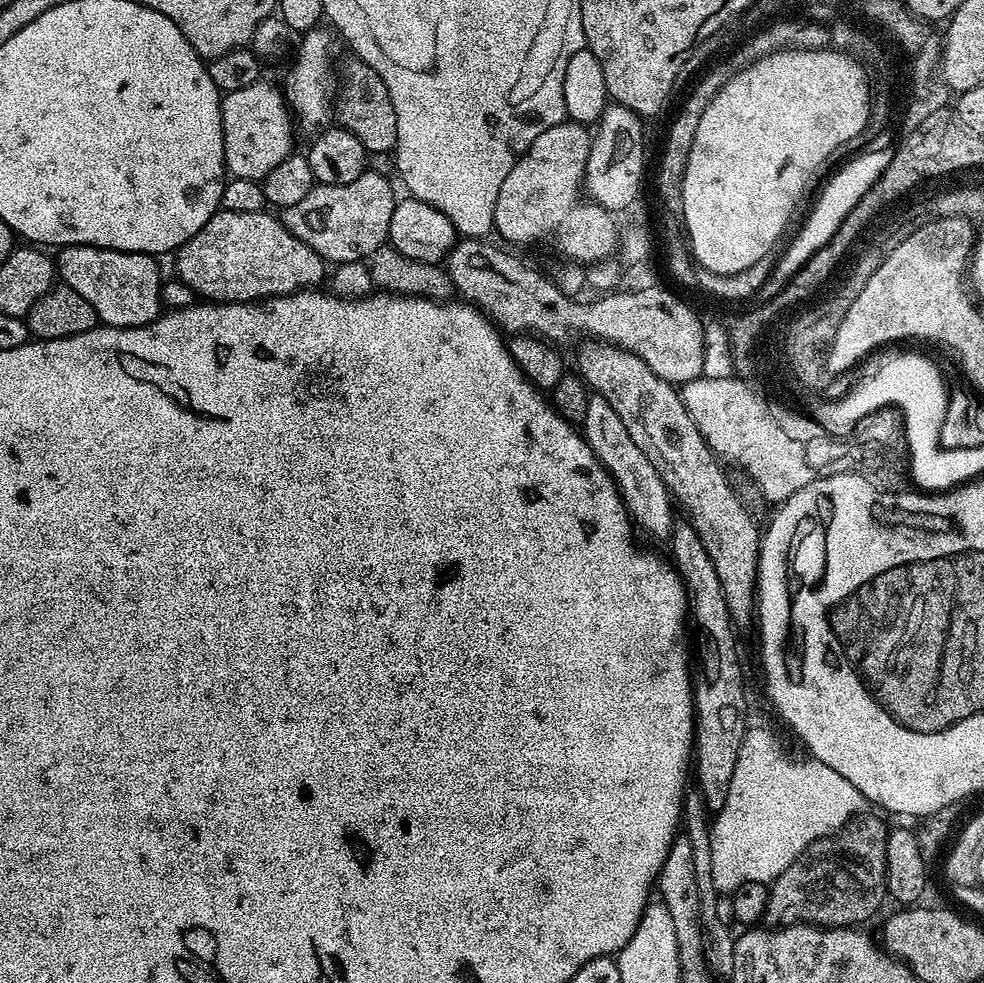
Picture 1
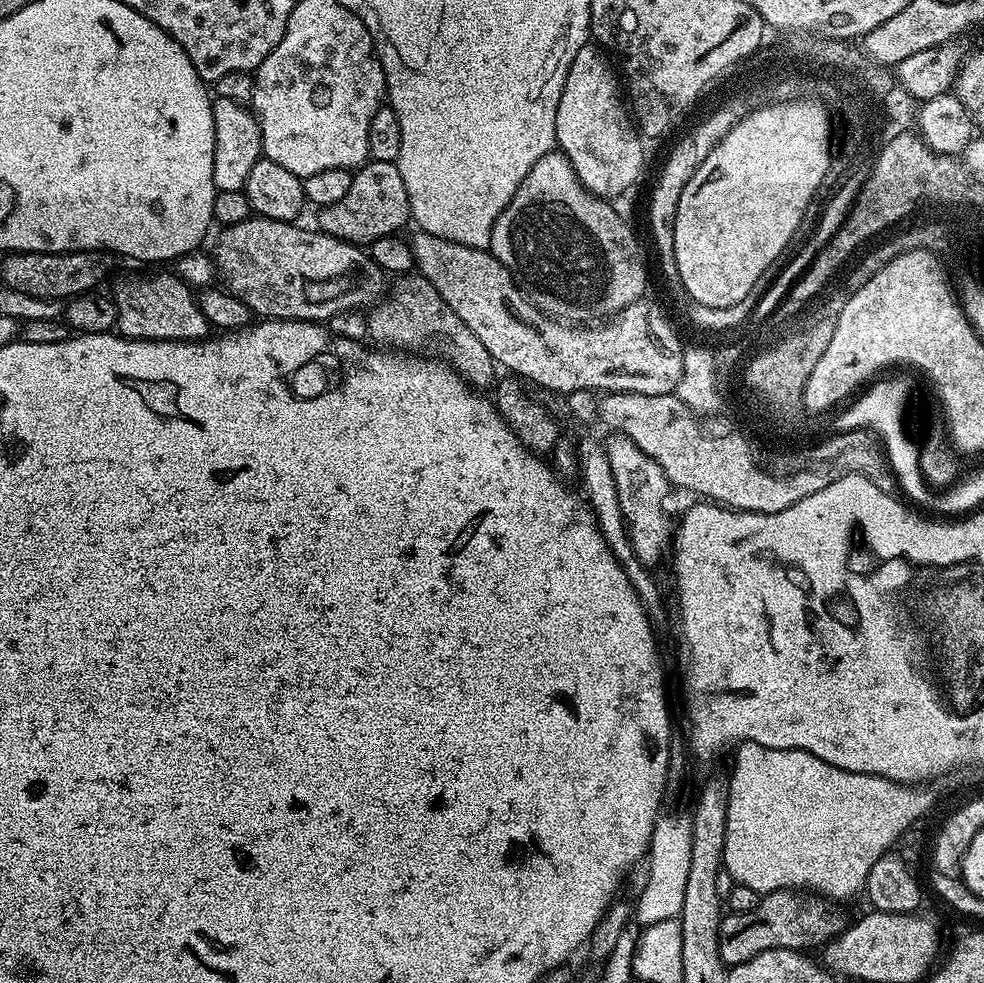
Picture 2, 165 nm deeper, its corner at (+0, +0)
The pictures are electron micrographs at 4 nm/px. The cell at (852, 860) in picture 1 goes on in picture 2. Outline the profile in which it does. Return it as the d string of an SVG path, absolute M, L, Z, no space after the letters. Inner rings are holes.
M780 888L761 895L758 906L749 912L738 912L723 917L720 924L720 952L725 965L741 964L766 950L794 948L819 949L846 927L846 919L835 903L819 894L795 888Z

